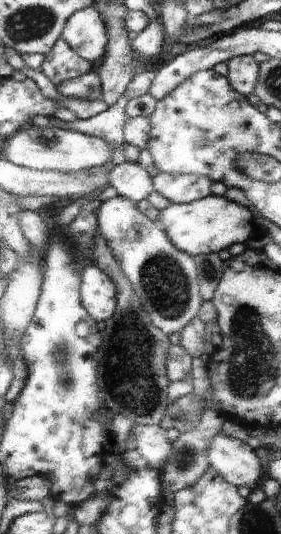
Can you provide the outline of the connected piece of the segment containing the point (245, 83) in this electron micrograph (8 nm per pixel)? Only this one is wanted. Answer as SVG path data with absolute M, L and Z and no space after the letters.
M242 55L231 58L227 62L229 71L227 79L230 86L240 95L250 96L256 90L258 76L260 74L260 65L252 55Z

